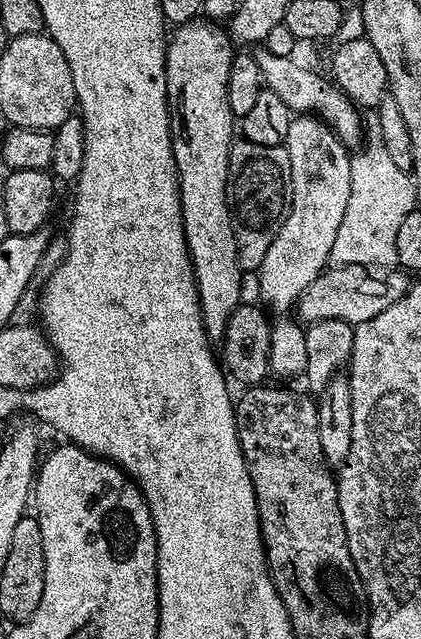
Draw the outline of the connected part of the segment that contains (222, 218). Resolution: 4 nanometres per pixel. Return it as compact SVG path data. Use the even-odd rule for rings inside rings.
M193 20L177 25L167 39L168 96L170 99L170 125L172 151L176 161L176 178L180 181L180 215L184 225L184 240L188 245L188 259L200 297L200 319L209 339L223 339L230 329L232 313L242 302L242 271L236 251L236 228L230 209L230 169L228 157L232 154L232 125L230 100L226 96L230 64L234 57L234 43L223 29L208 28Z

